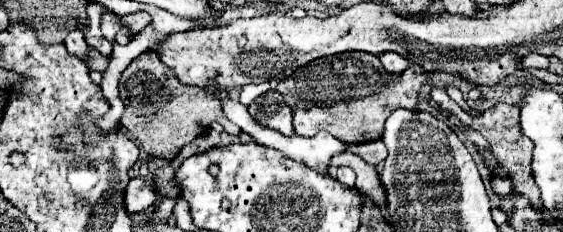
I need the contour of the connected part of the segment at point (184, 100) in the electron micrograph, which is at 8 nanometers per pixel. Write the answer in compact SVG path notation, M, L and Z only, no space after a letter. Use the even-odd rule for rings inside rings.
M156 50L140 54L126 72L122 72L120 100L126 110L122 116L122 126L128 130L130 138L150 156L162 160L174 160L182 146L190 144L194 138L204 134L212 122L222 124L222 128L240 136L242 132L230 120L224 118L220 102L206 96L202 88L182 84L176 74L158 58Z

